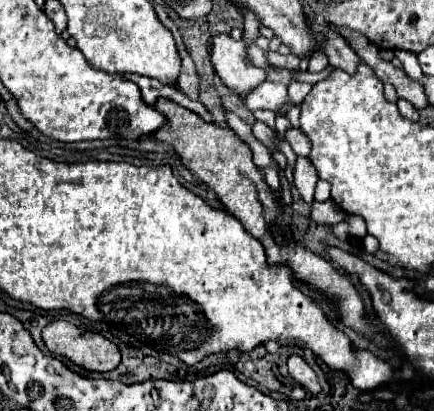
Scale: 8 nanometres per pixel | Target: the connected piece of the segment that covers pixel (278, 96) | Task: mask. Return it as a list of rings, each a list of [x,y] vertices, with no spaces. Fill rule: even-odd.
[[[264,81],[260,87],[256,87],[254,91],[250,91],[250,95],[244,97],[244,103],[250,111],[256,111],[256,109],[278,111],[288,101],[290,101],[288,87],[284,83],[272,83],[272,81]]]

